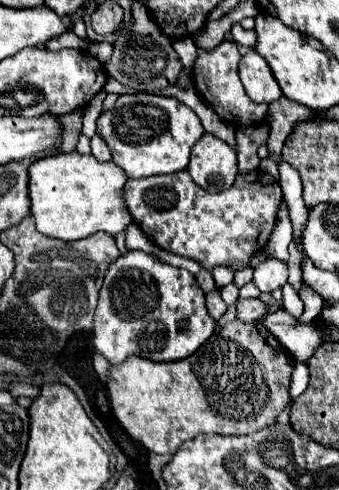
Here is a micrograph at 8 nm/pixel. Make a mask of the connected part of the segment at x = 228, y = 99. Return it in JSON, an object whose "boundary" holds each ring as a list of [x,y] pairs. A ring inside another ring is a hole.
{"boundary":[[[223,41],[217,45],[213,51],[199,51],[199,57],[193,67],[193,79],[195,79],[195,89],[197,93],[217,111],[217,115],[231,125],[255,125],[265,121],[267,115],[267,105],[265,103],[253,103],[245,89],[243,83],[237,75],[237,65],[239,65],[239,49],[235,41]],[[241,117],[241,119],[237,119]]]}

